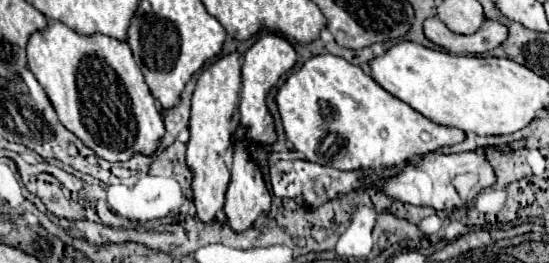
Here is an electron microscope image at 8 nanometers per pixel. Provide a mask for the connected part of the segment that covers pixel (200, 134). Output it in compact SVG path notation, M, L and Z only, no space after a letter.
M230 53L198 77L192 95L192 115L190 115L190 141L186 151L186 163L192 171L192 201L198 211L198 219L208 223L214 221L216 211L224 207L224 195L230 181L230 171L224 163L224 151L232 145L232 117L240 99L240 61L242 55Z

